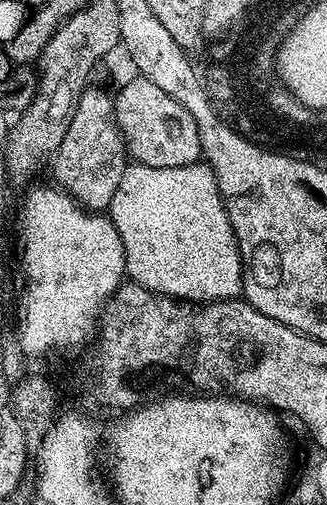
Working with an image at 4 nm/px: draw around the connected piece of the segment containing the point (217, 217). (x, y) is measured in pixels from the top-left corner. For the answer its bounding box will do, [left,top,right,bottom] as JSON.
[108,164,242,303]

